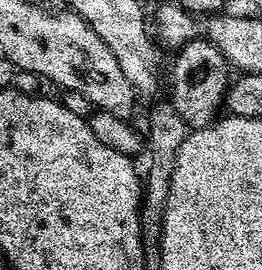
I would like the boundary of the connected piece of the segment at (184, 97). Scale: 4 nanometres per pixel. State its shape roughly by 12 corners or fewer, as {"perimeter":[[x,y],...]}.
{"perimeter":[[204,37],[172,63],[170,102],[207,127],[228,94],[230,65]]}

